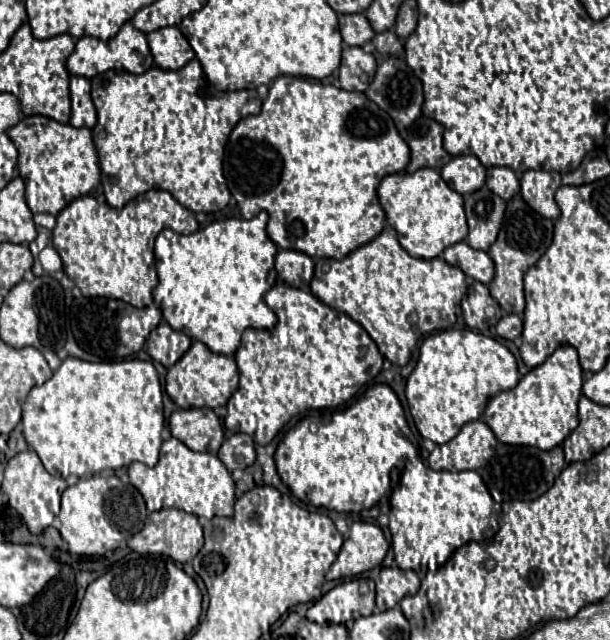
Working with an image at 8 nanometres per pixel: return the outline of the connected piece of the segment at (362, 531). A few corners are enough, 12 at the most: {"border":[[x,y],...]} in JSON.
{"border":[[353,523],[327,579],[381,565],[389,543],[377,525]]}

